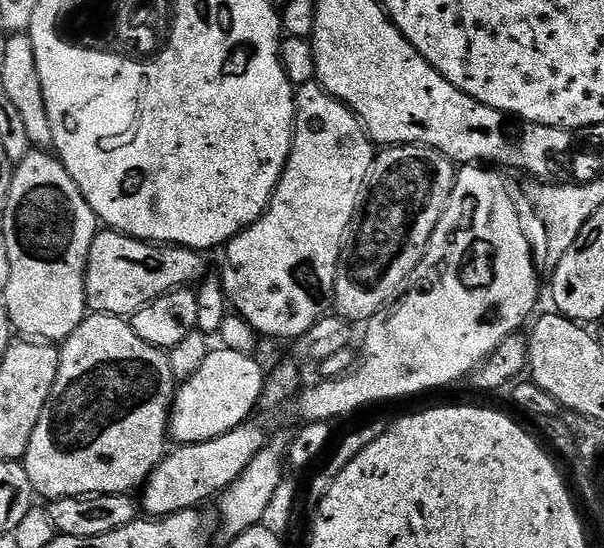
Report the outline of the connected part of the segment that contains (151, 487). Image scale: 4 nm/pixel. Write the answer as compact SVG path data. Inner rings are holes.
M255 421L241 423L234 431L212 441L178 445L158 463L141 488L140 507L147 516L161 517L201 508L210 498L221 496L237 481L244 469L268 442L268 434ZM175 450L175 451L174 451ZM146 510L146 511L144 511Z

